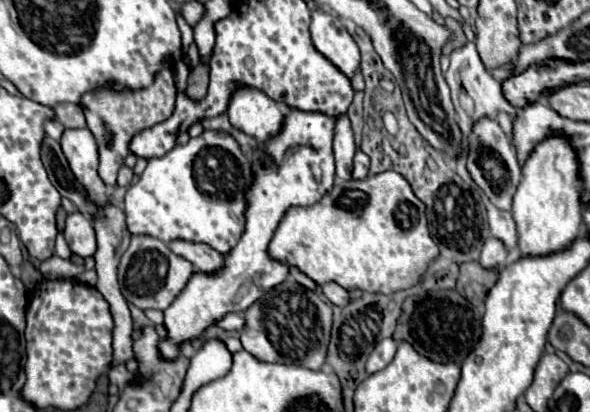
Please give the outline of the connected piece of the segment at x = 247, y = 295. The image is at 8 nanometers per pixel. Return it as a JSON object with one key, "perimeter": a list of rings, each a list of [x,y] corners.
{"perimeter":[[[290,109],[284,115],[278,135],[262,141],[248,155],[252,161],[252,183],[244,193],[244,233],[240,241],[224,255],[224,263],[214,273],[192,273],[184,293],[164,311],[168,339],[160,341],[164,359],[178,357],[182,341],[200,337],[216,319],[236,311],[242,313],[268,289],[280,285],[288,277],[288,265],[268,255],[268,243],[284,217],[284,213],[298,203],[316,203],[330,189],[334,181],[334,153],[332,153],[334,119],[320,111]]]}

